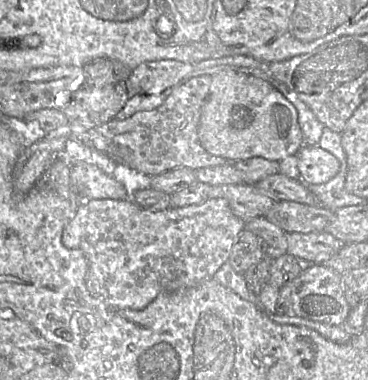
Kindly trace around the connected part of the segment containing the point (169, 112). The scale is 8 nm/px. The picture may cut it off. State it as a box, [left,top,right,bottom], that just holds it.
[94,74,231,177]

